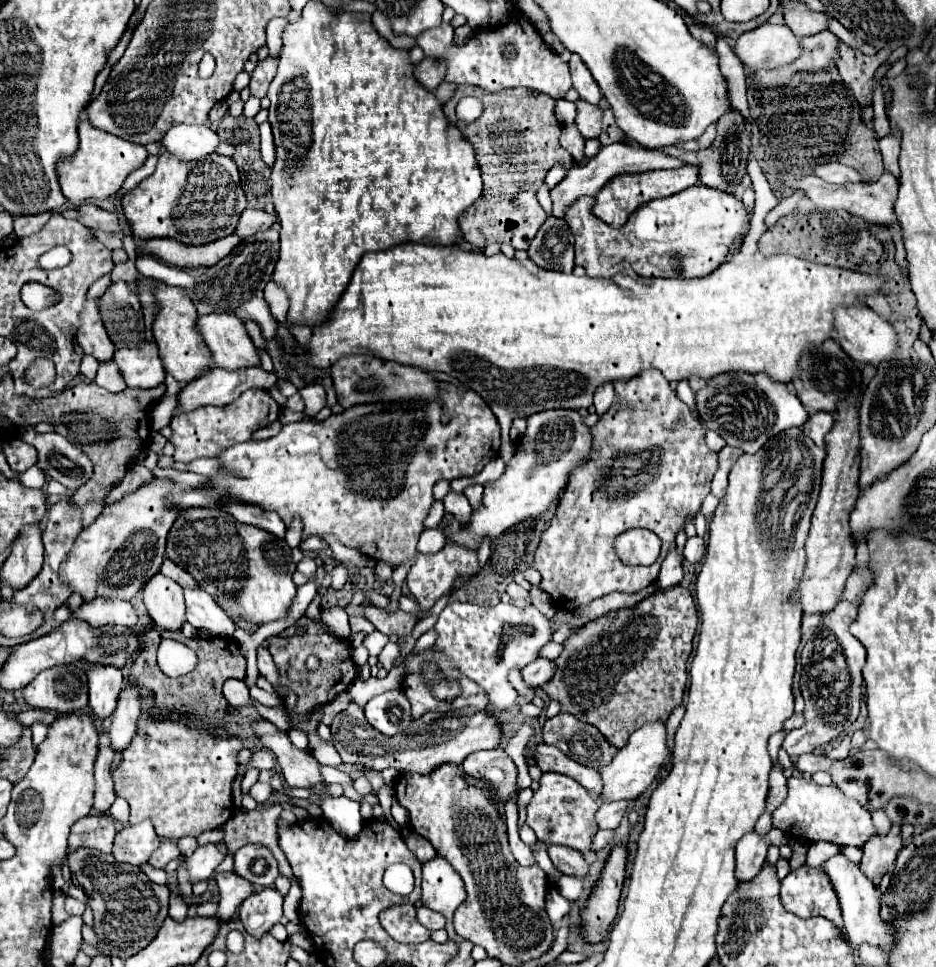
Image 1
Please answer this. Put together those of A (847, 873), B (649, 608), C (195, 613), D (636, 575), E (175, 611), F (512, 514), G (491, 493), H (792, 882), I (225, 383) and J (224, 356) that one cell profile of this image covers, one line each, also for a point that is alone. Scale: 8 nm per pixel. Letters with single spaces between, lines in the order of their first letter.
A
B
C
D
E
F G
H
I
J

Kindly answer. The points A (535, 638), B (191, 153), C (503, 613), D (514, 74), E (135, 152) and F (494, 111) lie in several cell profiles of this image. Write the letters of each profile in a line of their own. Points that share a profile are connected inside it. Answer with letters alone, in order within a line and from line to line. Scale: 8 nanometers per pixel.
A C
B
D
E
F

